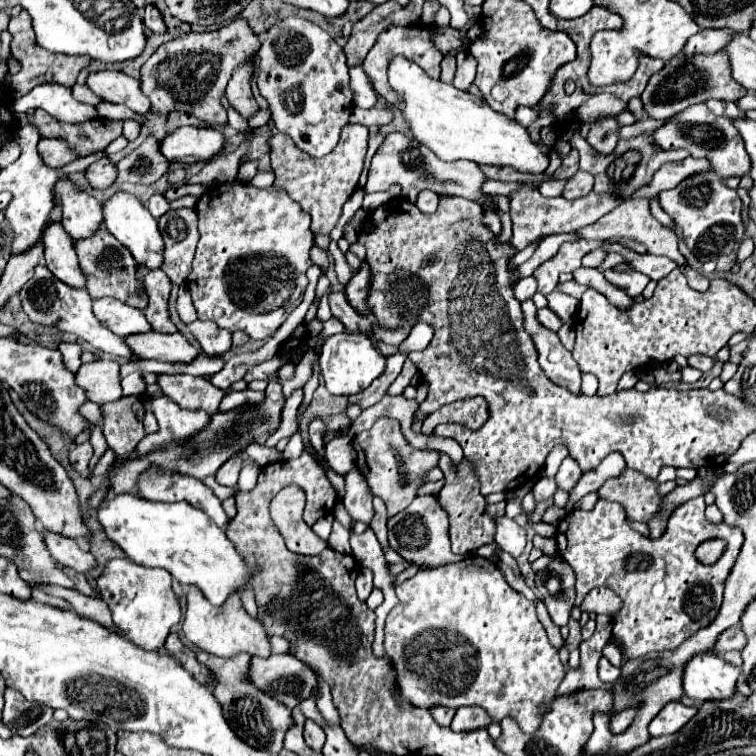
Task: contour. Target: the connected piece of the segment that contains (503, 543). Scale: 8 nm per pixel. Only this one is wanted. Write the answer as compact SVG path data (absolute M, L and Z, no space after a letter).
M499 517L497 519L497 545L505 551L509 551L513 557L519 557L525 549L527 537L525 529L521 529L513 519Z

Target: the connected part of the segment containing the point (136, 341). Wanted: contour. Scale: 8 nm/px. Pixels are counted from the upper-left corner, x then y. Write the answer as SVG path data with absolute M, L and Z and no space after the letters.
M151 331L143 335L125 337L125 341L131 349L135 349L135 353L141 359L155 359L167 363L191 363L199 355L197 347L193 347L181 333L161 335L157 331Z

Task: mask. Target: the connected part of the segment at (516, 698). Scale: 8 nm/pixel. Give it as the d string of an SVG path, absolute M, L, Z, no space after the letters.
M471 555L471 557L467 557L459 563L449 563L449 565L443 565L443 567L435 567L435 569L423 569L415 577L397 585L397 597L399 597L399 605L391 609L391 613L387 617L387 623L385 623L385 651L391 657L393 667L397 671L397 685L399 685L399 691L401 691L403 699L407 699L411 705L423 707L423 709L431 709L431 707L439 707L439 705L453 707L453 709L459 709L459 707L465 707L465 705L479 705L493 717L495 723L499 723L503 717L509 715L509 717L517 719L519 727L525 733L533 733L539 727L539 721L545 713L545 705L551 699L555 699L555 691L557 691L559 683L563 681L563 665L559 661L557 649L549 643L547 633L537 619L535 601L529 601L521 593L511 589L509 583L505 581L503 573L499 571L499 567L493 561Z

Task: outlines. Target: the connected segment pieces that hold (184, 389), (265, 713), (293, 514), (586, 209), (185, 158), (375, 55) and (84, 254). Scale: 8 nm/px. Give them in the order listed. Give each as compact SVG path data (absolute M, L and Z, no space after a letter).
M157 375L157 385L163 395L183 409L203 409L209 415L217 413L217 407L225 395L225 391L215 389L205 379L191 375Z
M197 653L197 659L213 673L215 683L211 683L215 699L223 707L223 717L235 729L237 737L247 741L247 745L255 745L255 749L267 749L269 753L279 753L283 749L283 737L291 725L295 725L291 717L291 709L287 709L283 703L275 701L273 697L267 697L261 689L255 689L251 685L249 677L245 675L251 665L251 657L247 653L241 653L233 659L221 659L209 653Z
M297 485L283 487L271 501L271 519L281 531L287 549L299 555L319 555L327 543L319 539L313 529L303 521L305 493Z
M523 185L521 189L509 193L509 213L513 223L513 237L509 243L515 251L523 251L529 243L535 241L535 237L541 237L541 235L545 237L553 233L573 233L585 225L595 223L599 217L615 209L621 201L623 197L615 197L611 193L589 193L587 197L581 197L575 201L563 199L563 197L547 199L537 191L537 187Z
M179 127L171 137L165 137L161 141L161 153L173 163L173 161L181 161L181 163L197 163L197 161L209 161L215 155L219 155L225 147L225 135L215 129L215 127Z
M391 25L387 31L383 31L375 43L375 47L369 51L369 55L365 57L363 61L363 71L367 73L367 77L371 79L373 83L373 89L389 103L389 105L395 105L399 107L399 95L391 89L389 81L387 81L387 65L393 61L393 57L397 55L403 55L411 61L415 61L427 75L439 79L439 73L441 73L441 51L433 45L433 27L425 27L425 25L407 25L407 27L397 27L397 25Z
M99 229L93 237L89 237L85 241L77 241L75 249L79 255L81 269L87 275L87 293L93 299L115 297L135 309L147 307L147 293L145 293L143 283L137 281L135 259L131 257L131 253L127 253L127 249L111 233L107 233L107 229Z

